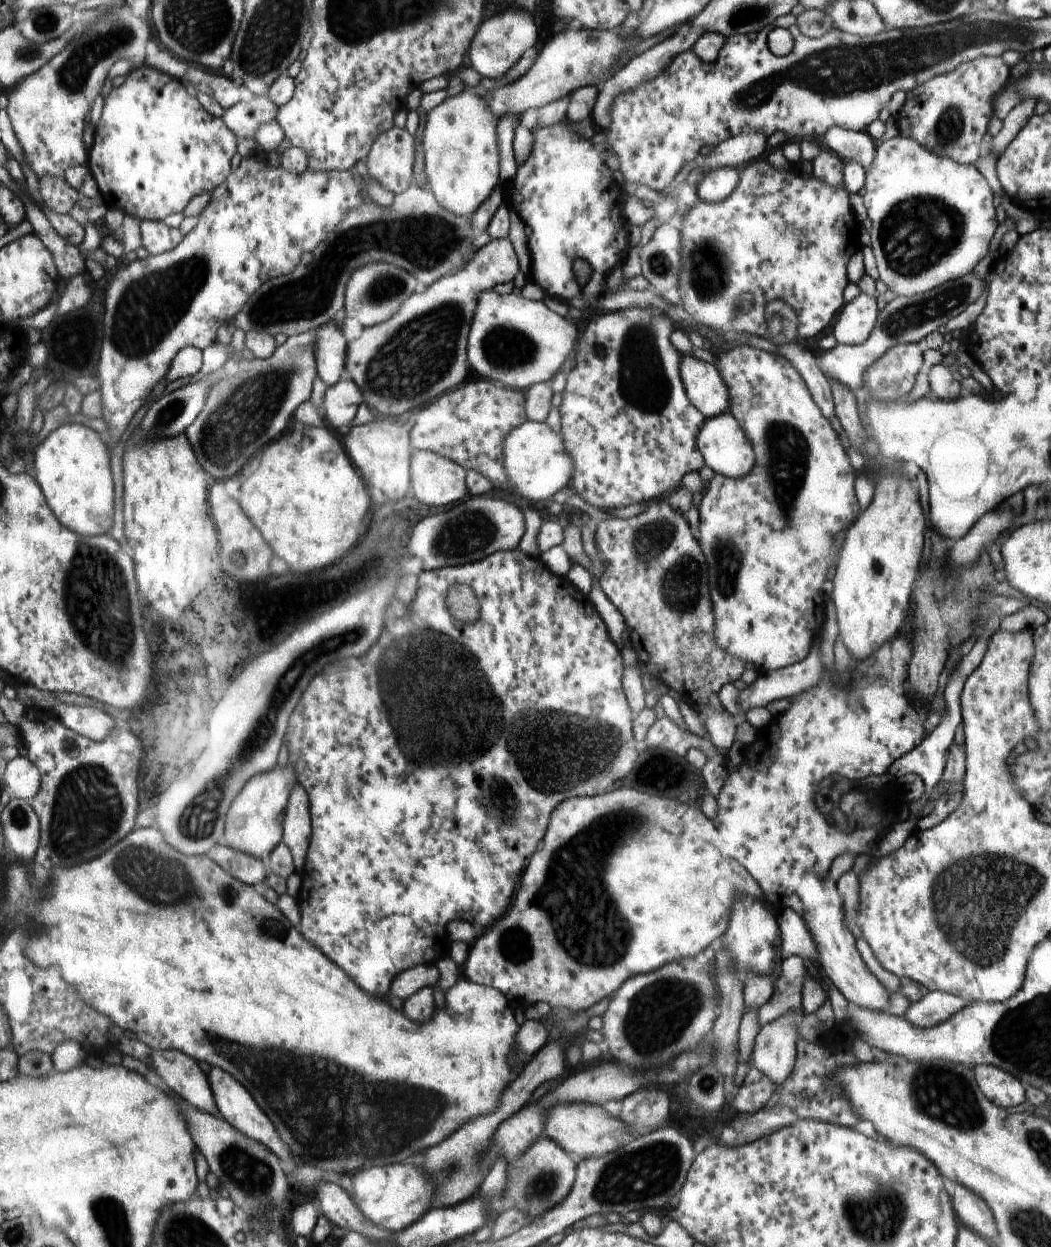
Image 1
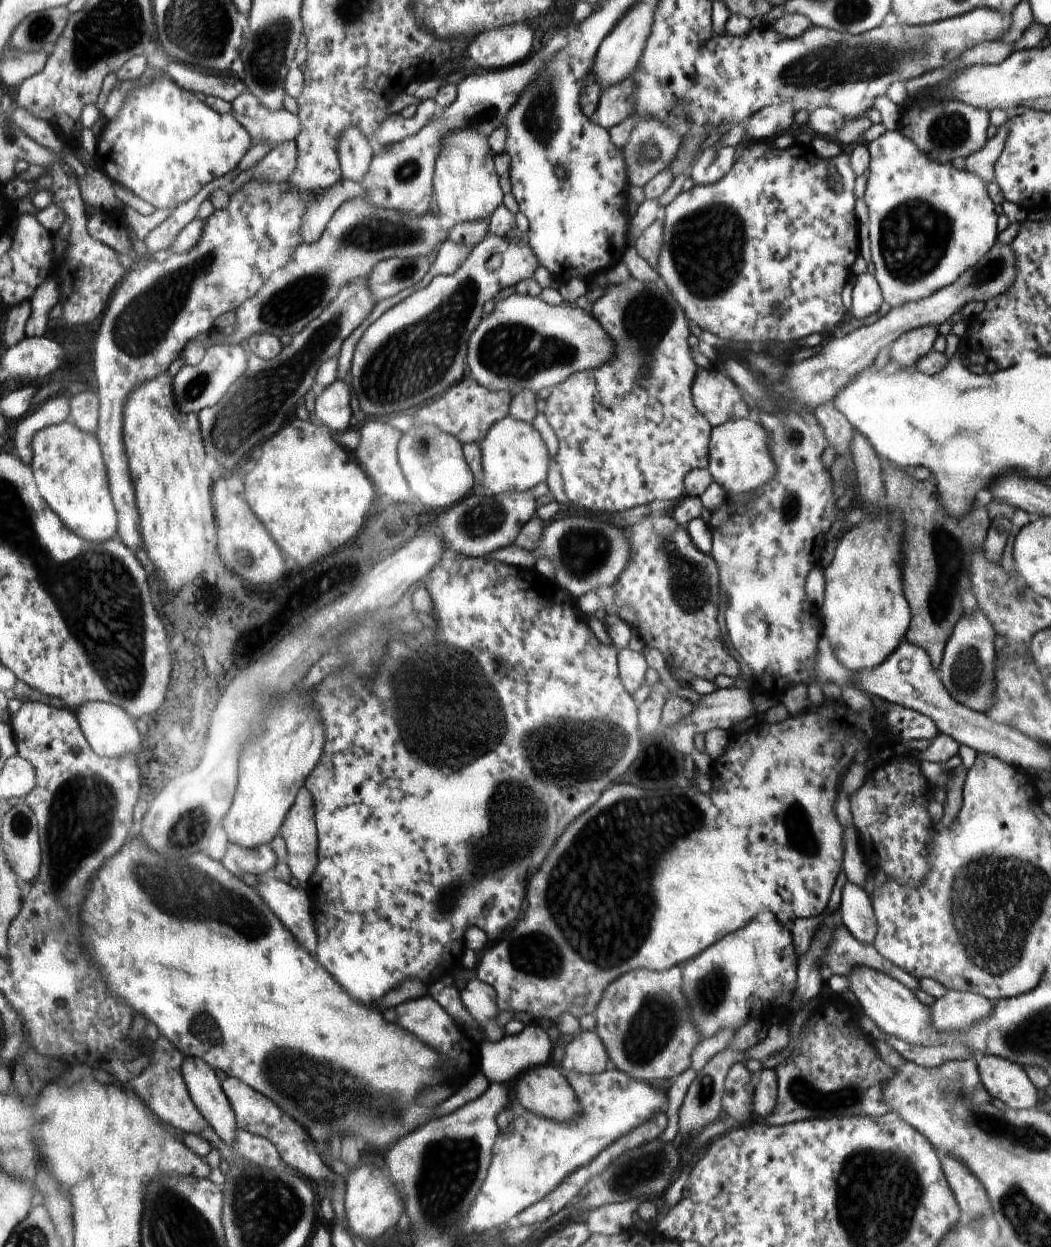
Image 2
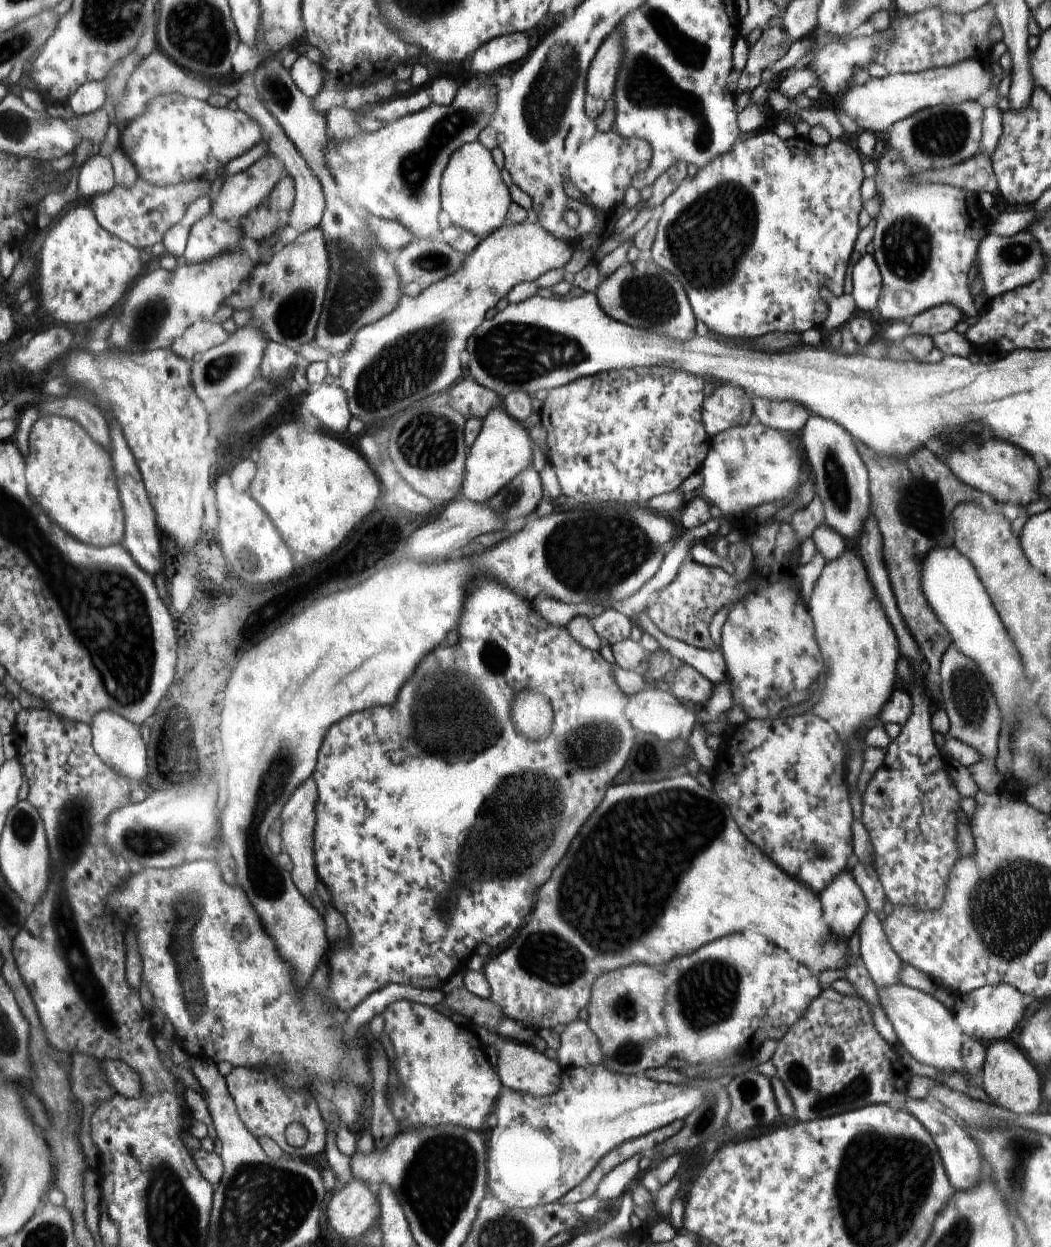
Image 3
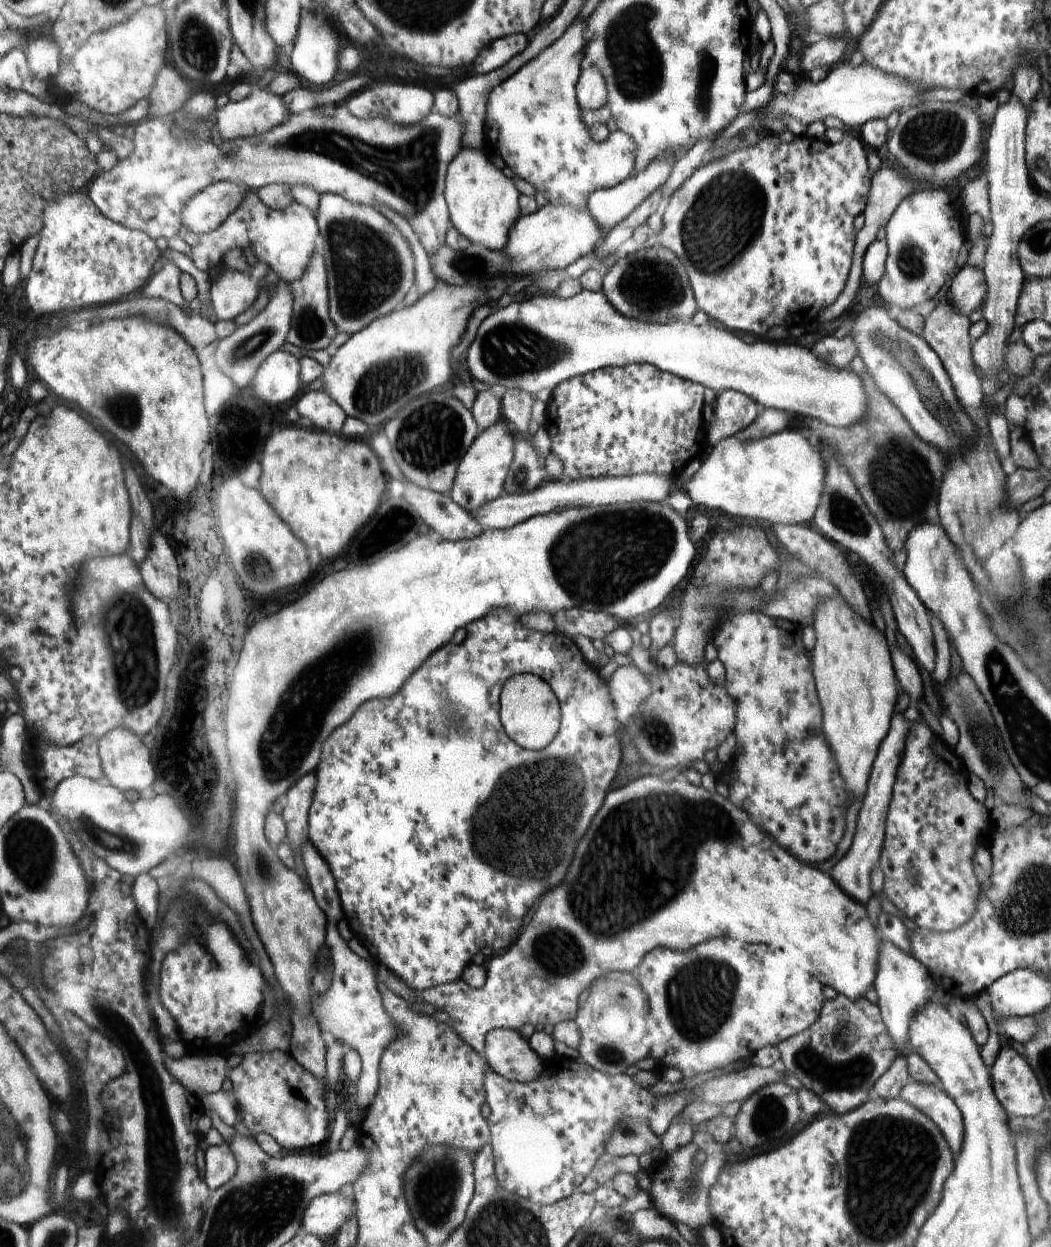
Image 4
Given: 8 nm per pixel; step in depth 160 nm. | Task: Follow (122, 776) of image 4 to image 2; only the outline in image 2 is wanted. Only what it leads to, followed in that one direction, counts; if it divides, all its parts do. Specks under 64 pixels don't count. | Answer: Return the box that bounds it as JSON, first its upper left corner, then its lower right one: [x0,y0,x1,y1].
[75,701,142,758]

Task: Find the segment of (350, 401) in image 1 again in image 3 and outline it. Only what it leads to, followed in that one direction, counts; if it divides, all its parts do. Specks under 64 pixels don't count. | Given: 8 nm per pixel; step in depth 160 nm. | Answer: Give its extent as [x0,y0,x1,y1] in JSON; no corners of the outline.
[303,383,352,432]

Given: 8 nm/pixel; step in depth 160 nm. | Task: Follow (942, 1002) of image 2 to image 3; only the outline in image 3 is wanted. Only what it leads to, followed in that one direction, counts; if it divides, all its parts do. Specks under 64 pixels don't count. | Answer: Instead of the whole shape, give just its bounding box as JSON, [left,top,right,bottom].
[952,983,1030,1040]

